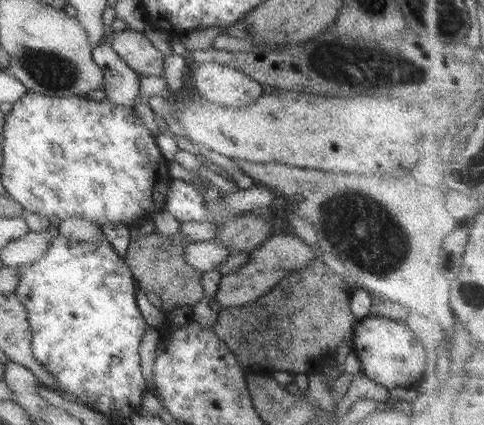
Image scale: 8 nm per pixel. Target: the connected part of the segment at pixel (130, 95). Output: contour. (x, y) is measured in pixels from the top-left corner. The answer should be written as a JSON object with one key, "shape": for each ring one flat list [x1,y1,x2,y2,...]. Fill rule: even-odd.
{"shape":[[109,38,100,40,100,44,91,50,94,62,103,72,105,100,114,106,134,108,134,99,141,87,140,76,114,52,111,42]]}

